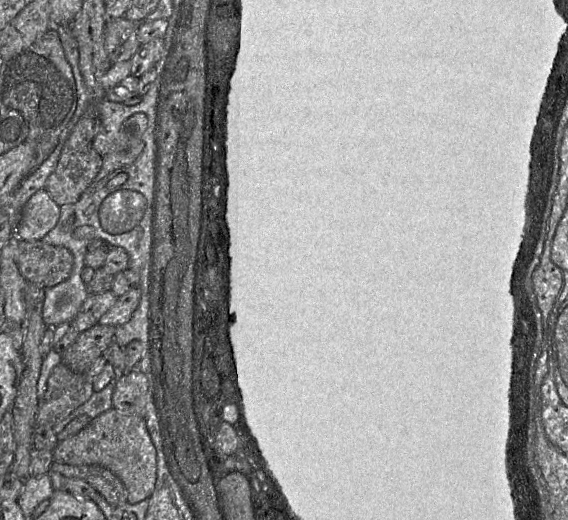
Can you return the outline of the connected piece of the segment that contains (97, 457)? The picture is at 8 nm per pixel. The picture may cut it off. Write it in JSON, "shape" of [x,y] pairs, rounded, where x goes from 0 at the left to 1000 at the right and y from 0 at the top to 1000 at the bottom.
{"shape":[[[201,783],[162,806],[141,831],[104,848],[93,863],[95,887],[121,894],[174,894],[194,904],[217,929],[229,969],[262,960],[273,938],[275,865],[254,800],[215,794]]]}

